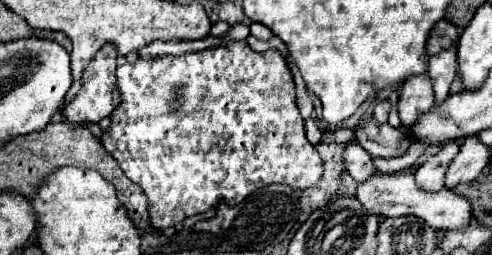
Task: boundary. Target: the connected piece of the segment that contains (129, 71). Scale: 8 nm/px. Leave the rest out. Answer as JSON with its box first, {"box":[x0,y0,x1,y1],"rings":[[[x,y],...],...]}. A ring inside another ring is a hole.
{"box":[102,41,324,229],"rings":[[[228,41],[214,49],[186,53],[182,57],[156,57],[156,59],[136,59],[134,63],[122,63],[118,67],[118,89],[122,93],[122,103],[118,105],[118,111],[112,113],[112,131],[104,135],[102,145],[106,151],[116,159],[124,175],[142,187],[142,191],[148,197],[148,213],[150,213],[150,225],[154,229],[166,229],[174,227],[176,223],[184,221],[186,217],[204,213],[208,209],[216,209],[220,203],[226,205],[238,205],[244,201],[250,193],[254,193],[260,187],[266,187],[270,183],[284,183],[292,189],[308,189],[314,187],[324,171],[322,159],[314,145],[308,143],[304,133],[304,121],[300,117],[300,111],[296,107],[296,91],[294,91],[294,79],[292,73],[284,61],[284,57],[276,49],[268,49],[264,53],[256,53],[248,47],[246,41]]]}

